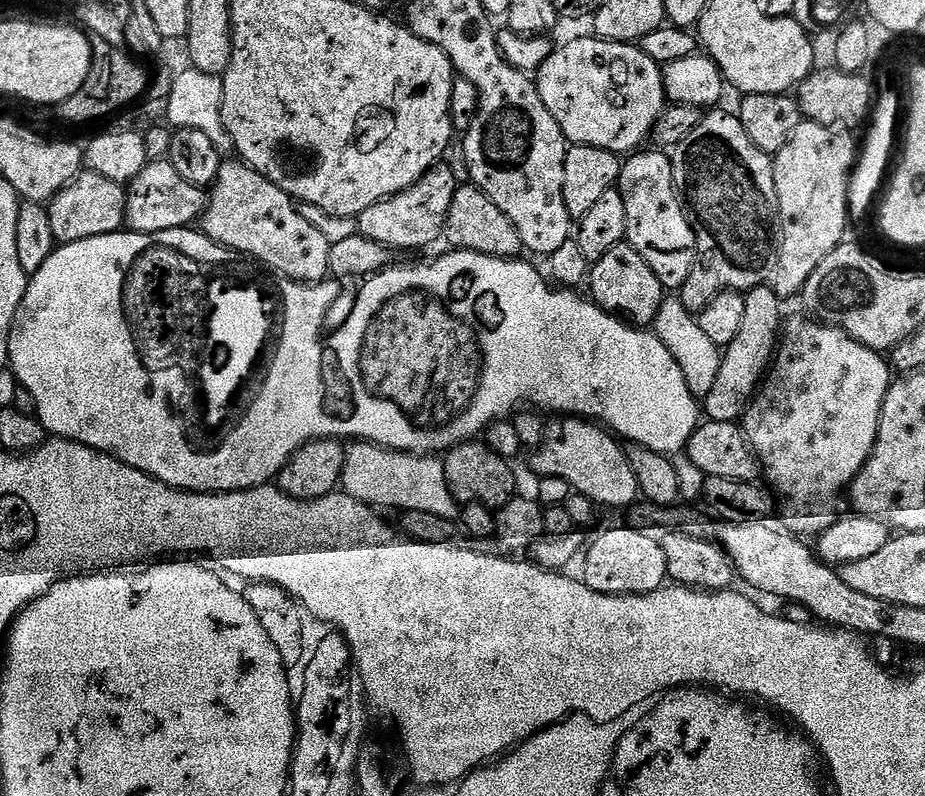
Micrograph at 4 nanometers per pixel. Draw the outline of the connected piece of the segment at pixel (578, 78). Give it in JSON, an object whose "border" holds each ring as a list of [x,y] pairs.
{"border":[[[592,34],[581,40],[572,40],[561,48],[559,45],[550,58],[542,62],[540,71],[535,73],[534,83],[540,91],[542,102],[546,102],[546,110],[554,114],[554,122],[558,122],[565,140],[572,146],[581,144],[617,154],[635,153],[645,147],[651,137],[652,127],[660,121],[660,115],[666,107],[664,74],[654,58],[646,58],[646,54],[642,54],[636,44],[610,42]]]}

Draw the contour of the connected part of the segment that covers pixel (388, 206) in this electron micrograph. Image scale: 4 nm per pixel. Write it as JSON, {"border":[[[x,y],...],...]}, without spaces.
{"border":[[[444,167],[431,168],[422,179],[414,182],[414,186],[362,210],[358,217],[359,235],[393,250],[428,248],[436,239],[441,239],[444,236],[444,223],[450,214],[450,202],[454,202],[458,187],[455,174]]]}

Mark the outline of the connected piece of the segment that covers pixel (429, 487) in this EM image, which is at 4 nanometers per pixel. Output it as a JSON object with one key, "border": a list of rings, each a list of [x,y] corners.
{"border":[[[349,443],[344,453],[340,488],[350,498],[376,510],[396,508],[400,512],[436,514],[451,521],[458,516],[458,505],[446,486],[443,463],[435,455],[413,456],[377,444]]]}

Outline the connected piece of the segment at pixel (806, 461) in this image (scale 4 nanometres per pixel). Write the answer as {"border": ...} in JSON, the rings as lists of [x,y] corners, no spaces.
{"border":[[[803,318],[804,320],[792,320],[783,325],[782,335],[778,340],[778,347],[774,353],[774,359],[756,393],[755,396],[752,397],[752,402],[749,404],[748,409],[745,410],[742,417],[742,431],[744,434],[745,440],[748,442],[749,448],[751,448],[754,455],[756,455],[759,467],[762,469],[762,476],[765,476],[768,479],[767,487],[777,492],[778,495],[781,496],[782,499],[785,500],[786,503],[792,507],[793,516],[789,518],[788,524],[793,533],[796,534],[804,534],[800,532],[813,532],[813,534],[819,534],[824,531],[825,528],[834,523],[838,519],[838,511],[836,512],[836,495],[839,494],[840,491],[847,489],[849,485],[851,485],[852,481],[856,479],[856,476],[861,472],[864,468],[864,463],[868,461],[868,459],[872,456],[872,447],[876,445],[876,439],[878,438],[878,426],[880,425],[880,411],[882,410],[882,406],[884,405],[884,399],[886,398],[886,394],[888,393],[888,389],[890,387],[890,379],[888,380],[888,368],[890,372],[890,364],[887,359],[881,353],[875,352],[872,348],[867,348],[865,344],[859,344],[856,340],[850,339],[849,336],[845,335],[844,332],[839,332],[837,328],[829,328],[827,324],[819,323],[811,318]]]}

